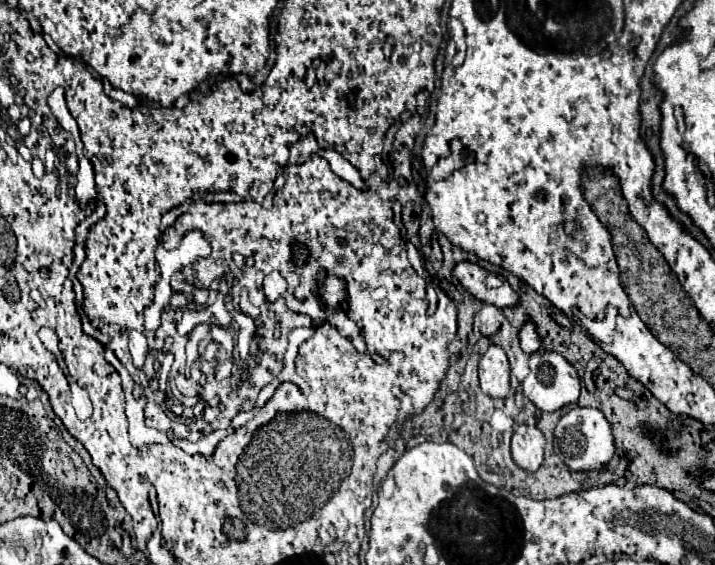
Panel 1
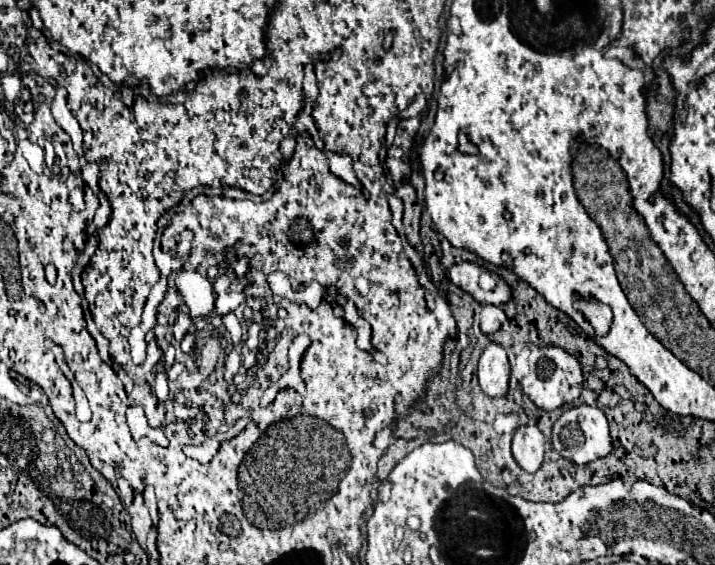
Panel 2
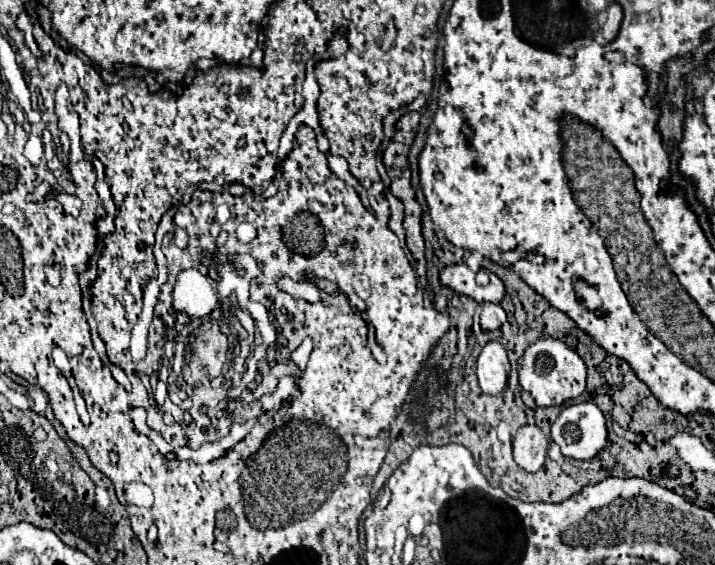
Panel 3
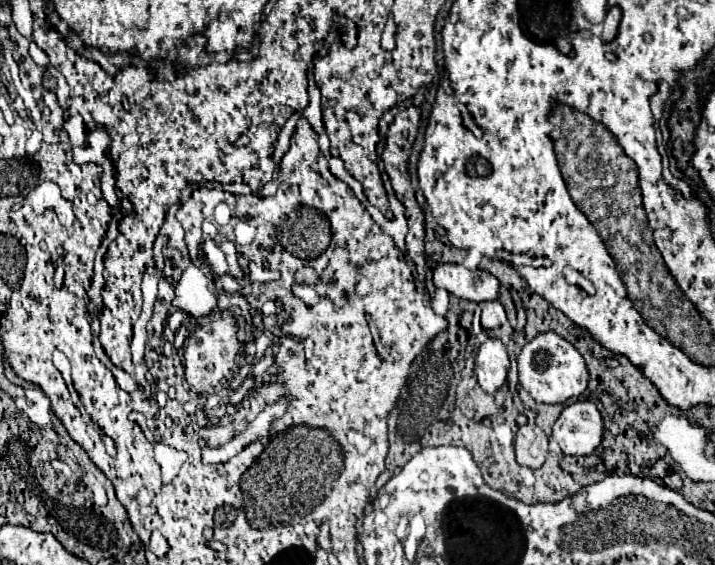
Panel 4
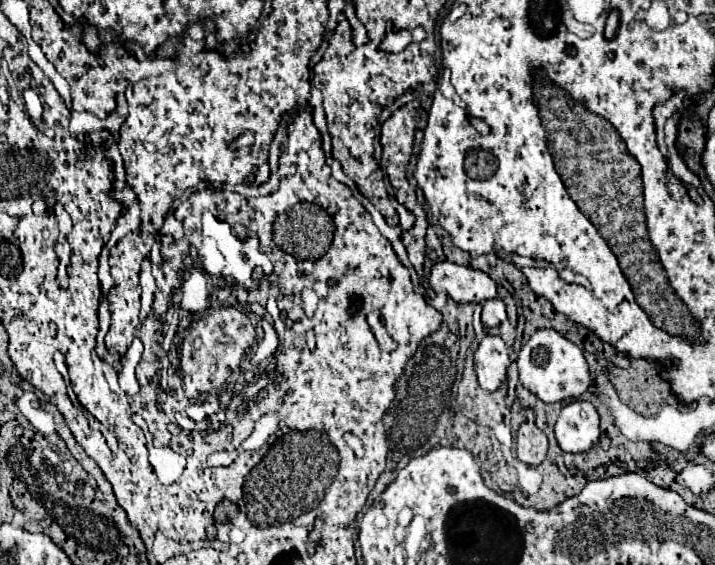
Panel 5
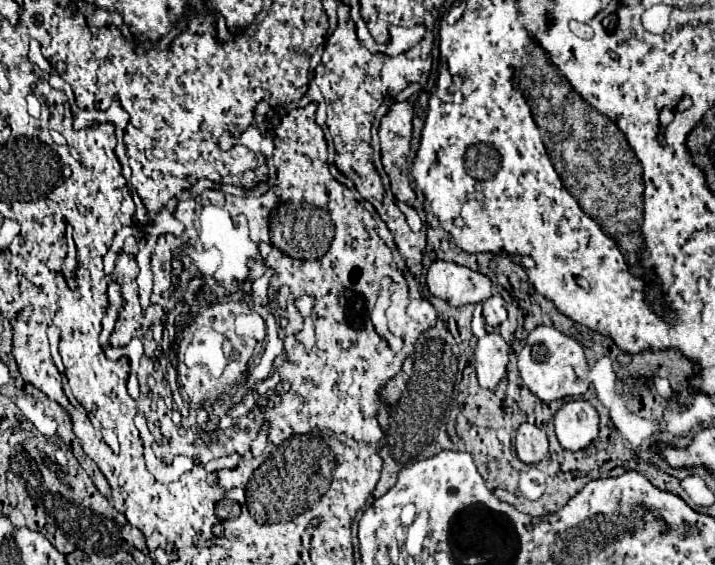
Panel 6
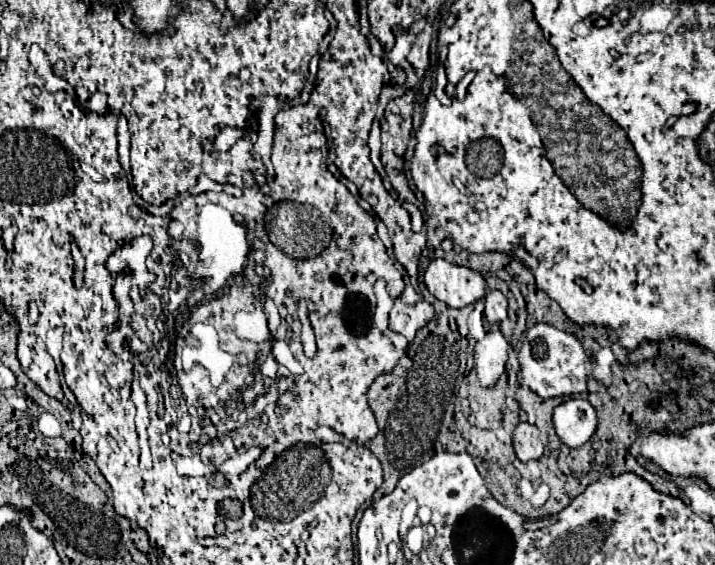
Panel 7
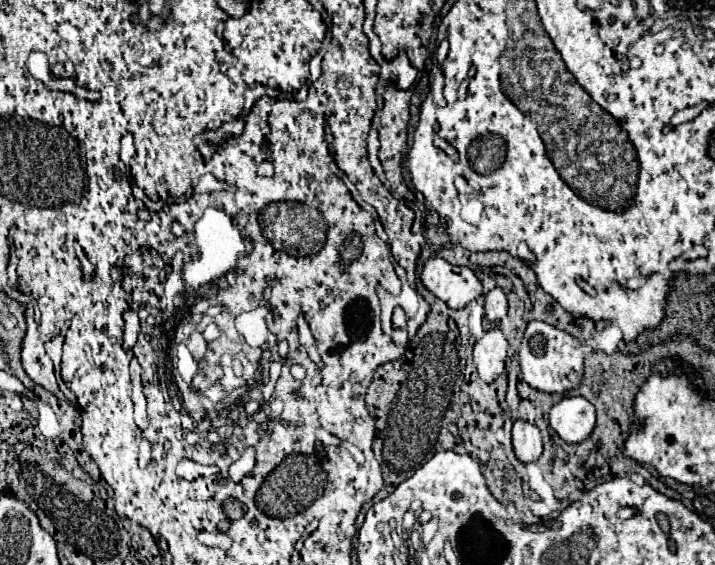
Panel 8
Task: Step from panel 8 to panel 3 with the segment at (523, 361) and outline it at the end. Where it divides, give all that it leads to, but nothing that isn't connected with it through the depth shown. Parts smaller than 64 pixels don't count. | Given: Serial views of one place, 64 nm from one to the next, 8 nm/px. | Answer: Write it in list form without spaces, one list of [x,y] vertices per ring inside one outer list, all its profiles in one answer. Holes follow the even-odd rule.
[[[542,336],[526,348],[518,374],[520,386],[530,392],[538,406],[560,406],[586,390],[586,366],[582,358],[554,336]]]

